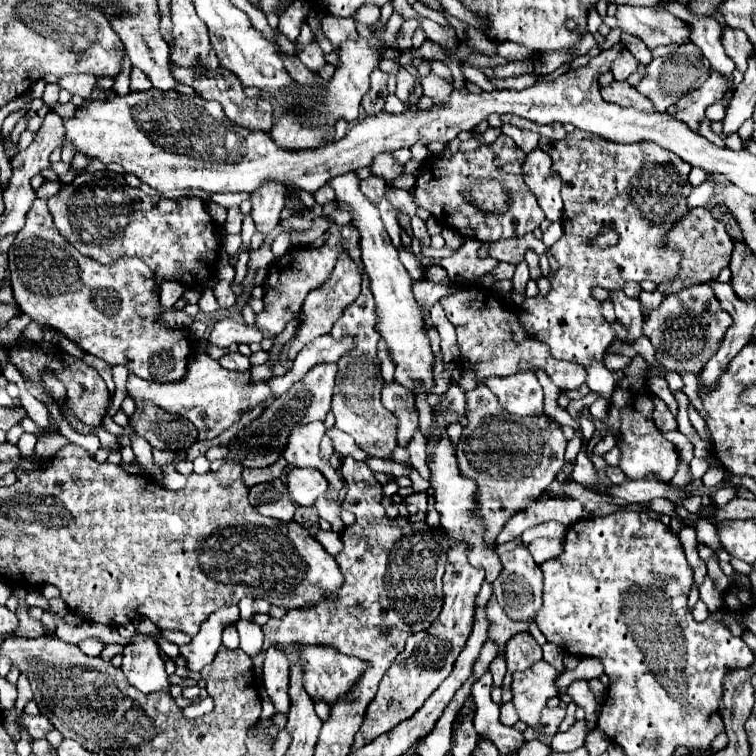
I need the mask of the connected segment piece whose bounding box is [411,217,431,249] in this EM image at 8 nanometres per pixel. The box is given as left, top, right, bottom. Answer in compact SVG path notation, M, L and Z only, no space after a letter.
M413 217L413 219L411 219L411 229L413 229L413 235L419 239L421 249L427 249L431 241L429 241L429 233L427 233L427 229L425 229L425 223L423 223L419 217Z

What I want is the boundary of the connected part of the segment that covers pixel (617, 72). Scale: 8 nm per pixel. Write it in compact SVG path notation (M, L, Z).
M623 51L621 53L621 57L613 63L613 67L611 67L611 71L613 71L613 75L615 75L615 79L617 81L625 81L631 73L635 73L639 69L639 61L629 53L629 51Z

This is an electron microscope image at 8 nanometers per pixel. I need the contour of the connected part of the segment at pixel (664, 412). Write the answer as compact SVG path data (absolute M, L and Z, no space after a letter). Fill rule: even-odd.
M653 395L651 399L655 399L655 409L653 409L653 421L655 421L655 427L661 429L661 431L671 431L671 429L677 429L677 421L673 417L673 413L669 411L669 407L665 405L665 401L657 395Z

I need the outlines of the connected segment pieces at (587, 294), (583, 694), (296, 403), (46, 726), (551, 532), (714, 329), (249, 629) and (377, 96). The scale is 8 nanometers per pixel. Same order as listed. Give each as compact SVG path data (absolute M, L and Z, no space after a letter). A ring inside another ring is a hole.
M579 129L567 133L561 141L541 137L539 147L551 155L553 167L563 181L563 237L551 247L551 253L559 261L559 271L549 279L549 295L525 299L517 313L527 333L547 343L555 359L583 363L587 367L585 383L589 389L609 399L615 391L615 381L611 371L603 369L601 359L603 351L615 339L615 331L605 321L601 301L593 297L593 287L617 291L627 281L653 281L659 285L675 279L683 253L667 247L665 237L689 213L687 197L693 185L689 185L687 177L691 165L655 143L607 143L607 139L587 135L587 131ZM603 227L615 227L619 243L599 251L599 247L591 247L591 239Z
M573 681L573 683L569 685L567 693L569 693L569 697L571 697L579 707L583 707L587 731L593 731L593 729L597 727L595 721L597 721L597 715L599 715L599 707L601 707L601 705L595 701L595 697L593 697L593 693L591 693L587 681Z
M319 363L311 367L311 371L307 371L303 379L293 383L289 391L285 391L279 399L275 399L257 421L249 423L233 443L227 443L229 457L225 461L237 457L241 459L243 467L267 467L275 463L281 457L281 451L287 443L287 435L293 423L311 423L317 419L325 419L327 411L331 409L335 375L337 375L337 363Z
M23 712L21 717L28 732L33 735L35 739L45 739L45 735L53 729L53 725L44 715L29 716Z
M549 521L549 523L541 523L541 525L531 527L529 531L523 533L521 539L523 539L525 543L531 543L531 541L535 541L535 539L539 539L539 537L547 537L547 539L563 539L565 533L567 533L567 527L565 527L565 525L559 525L559 523Z
M703 283L665 297L663 303L647 315L643 323L643 335L647 335L655 345L657 359L665 369L677 373L699 373L711 355L715 355L719 343L723 341L725 329L729 327L729 313L723 311L721 305L711 303L717 303L715 293L711 291L709 283Z
M239 619L237 629L239 629L239 641L241 641L239 647L249 657L257 657L263 651L263 631L261 631L261 627L253 621Z
M375 69L371 73L371 91L363 95L363 103L361 103L367 115L379 113L385 105L385 97L387 97L387 73Z

